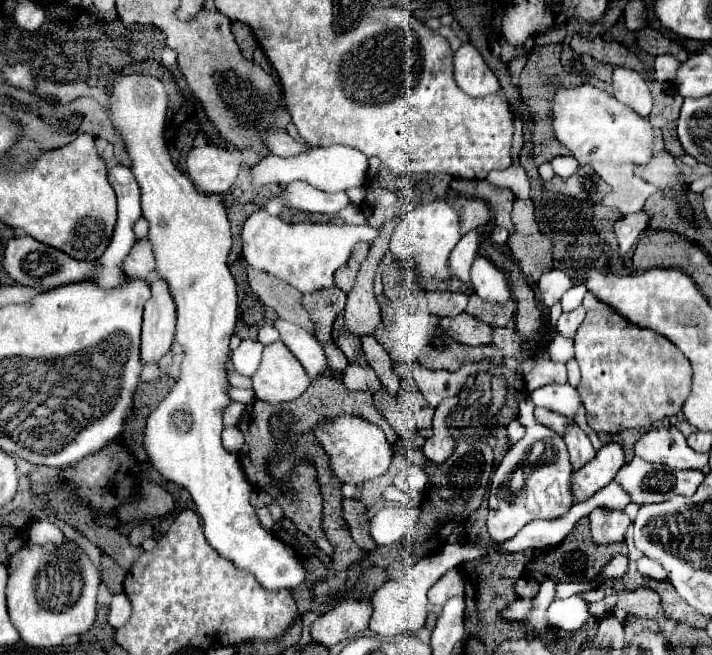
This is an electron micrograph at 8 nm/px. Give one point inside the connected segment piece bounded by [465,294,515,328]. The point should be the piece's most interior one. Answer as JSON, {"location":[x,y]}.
{"location":[491,314]}

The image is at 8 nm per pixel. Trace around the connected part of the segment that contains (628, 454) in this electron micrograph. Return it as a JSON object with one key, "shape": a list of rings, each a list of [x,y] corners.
{"shape":[[[631,430],[631,432],[619,432],[619,434],[615,434],[615,436],[599,436],[599,438],[601,438],[603,444],[617,442],[617,444],[623,448],[623,452],[625,452],[625,462],[631,462],[633,456],[635,456],[635,452],[633,452],[635,442],[637,442],[643,434],[645,434],[645,430]]]}

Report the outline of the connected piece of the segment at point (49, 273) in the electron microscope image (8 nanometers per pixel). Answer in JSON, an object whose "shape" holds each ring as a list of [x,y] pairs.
{"shape":[[[17,236],[7,242],[3,266],[5,266],[7,274],[11,276],[11,280],[15,280],[17,284],[21,284],[21,286],[39,286],[41,284],[45,288],[57,288],[63,284],[85,280],[85,276],[89,276],[89,272],[93,270],[93,262],[79,262],[63,252],[57,252],[51,246],[45,246],[37,240],[33,240],[31,236]]]}

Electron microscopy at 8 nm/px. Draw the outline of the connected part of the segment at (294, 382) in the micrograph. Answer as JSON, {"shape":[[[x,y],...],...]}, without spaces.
{"shape":[[[275,342],[263,348],[263,358],[257,372],[251,376],[255,398],[279,404],[299,398],[311,384],[301,362],[285,348],[283,342]]]}

